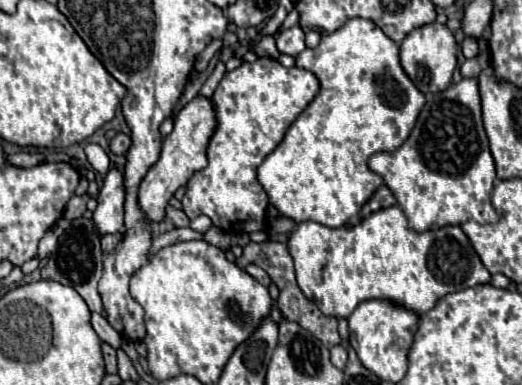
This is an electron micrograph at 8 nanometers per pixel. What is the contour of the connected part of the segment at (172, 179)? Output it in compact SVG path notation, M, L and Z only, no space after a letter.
M198 95L184 109L178 111L178 115L174 119L174 131L162 141L160 159L148 169L148 173L144 175L144 179L138 185L138 205L140 205L140 211L144 213L146 221L158 225L164 219L166 205L172 199L172 195L176 193L176 189L186 185L190 175L194 175L196 171L206 167L206 163L208 163L206 147L208 147L208 141L210 141L214 129L216 129L216 113L214 113L210 99Z

